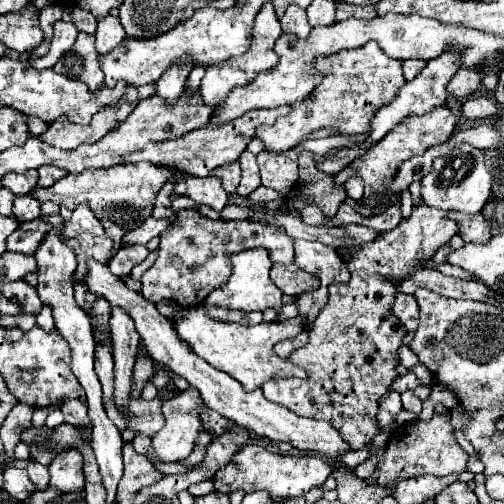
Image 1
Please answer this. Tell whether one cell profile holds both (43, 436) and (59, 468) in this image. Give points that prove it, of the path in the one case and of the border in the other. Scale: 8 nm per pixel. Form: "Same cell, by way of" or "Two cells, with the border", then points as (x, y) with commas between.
Two cells, with the border (48, 467), (58, 455), (72, 449), (77, 449), (83, 457), (85, 482)

